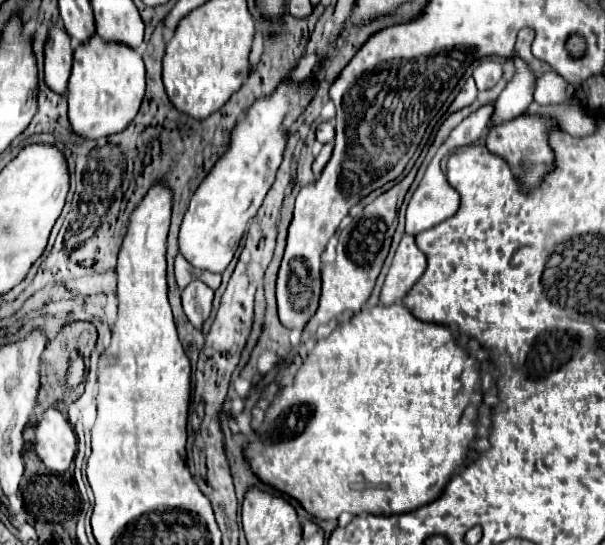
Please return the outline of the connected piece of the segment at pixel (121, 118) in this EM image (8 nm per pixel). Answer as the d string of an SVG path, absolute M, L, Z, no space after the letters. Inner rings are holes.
M97 35L75 49L67 89L69 123L83 139L121 133L135 119L145 95L145 67L139 53L125 45L105 43Z

